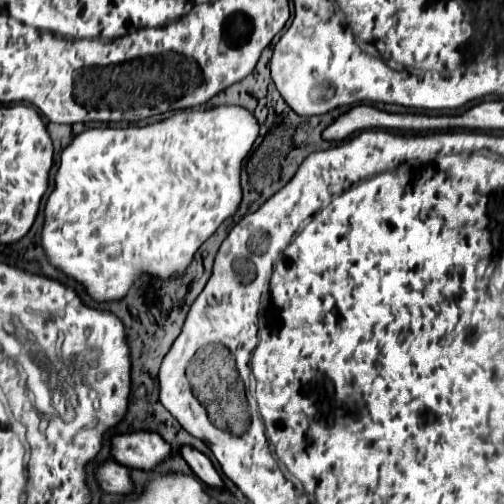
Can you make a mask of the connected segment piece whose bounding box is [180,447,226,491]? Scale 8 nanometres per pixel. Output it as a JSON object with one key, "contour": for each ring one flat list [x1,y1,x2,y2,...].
{"contour":[[182,447,180,449,180,455,182,455,182,459,192,467,192,471,208,485,208,487,212,487,212,489,216,489,216,491,226,491,226,483,222,481,222,477,218,475,218,471,214,469,214,465,212,465,212,461,206,457,206,455,202,455,198,449,194,449,194,447]]}

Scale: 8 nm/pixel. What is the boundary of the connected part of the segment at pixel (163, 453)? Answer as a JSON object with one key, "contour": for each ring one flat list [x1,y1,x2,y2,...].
{"contour":[[136,431,128,435,116,435,112,439,112,455,126,467,154,471,162,461,170,459,172,447,158,433]]}

